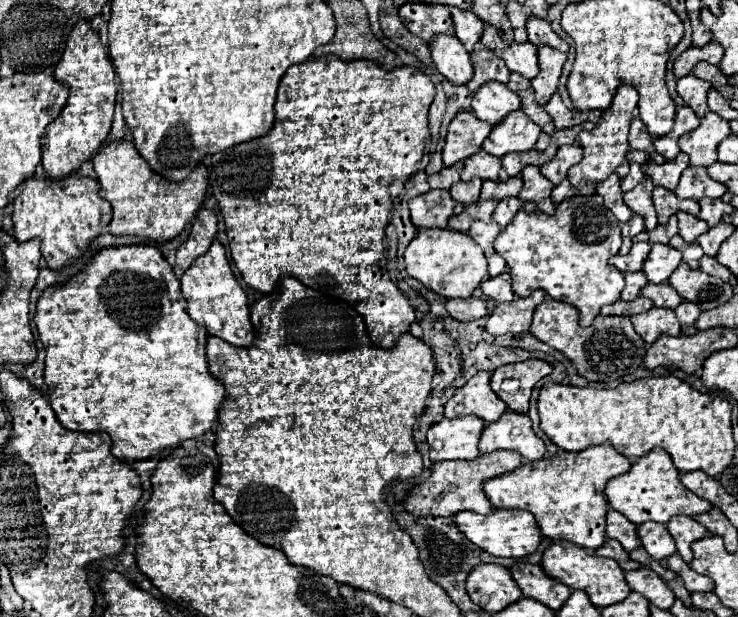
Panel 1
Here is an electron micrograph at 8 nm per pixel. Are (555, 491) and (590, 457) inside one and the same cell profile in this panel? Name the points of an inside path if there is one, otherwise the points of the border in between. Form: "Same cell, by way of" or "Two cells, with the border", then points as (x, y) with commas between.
Same cell, by way of (575, 497)

